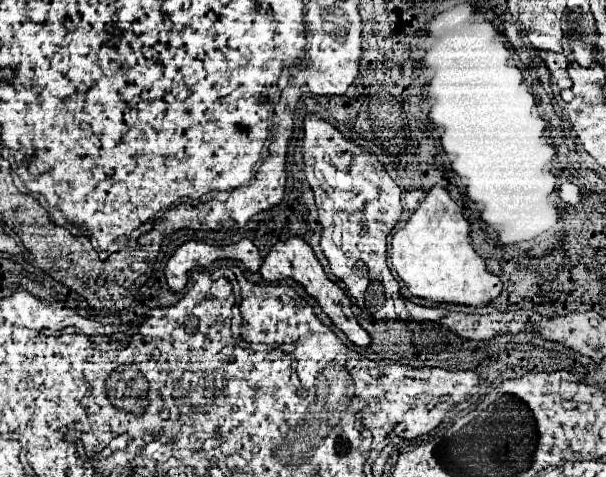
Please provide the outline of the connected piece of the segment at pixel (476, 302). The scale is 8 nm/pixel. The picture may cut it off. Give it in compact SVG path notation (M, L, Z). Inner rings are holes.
M434 184L424 200L420 200L420 206L412 212L410 220L392 236L392 266L398 272L398 276L404 280L408 290L414 296L426 298L430 302L450 302L450 304L472 304L472 306L484 306L492 302L500 292L502 292L502 280L492 274L486 268L486 260L476 254L470 242L470 232L468 232L468 222L462 216L462 208L450 198L450 192Z

